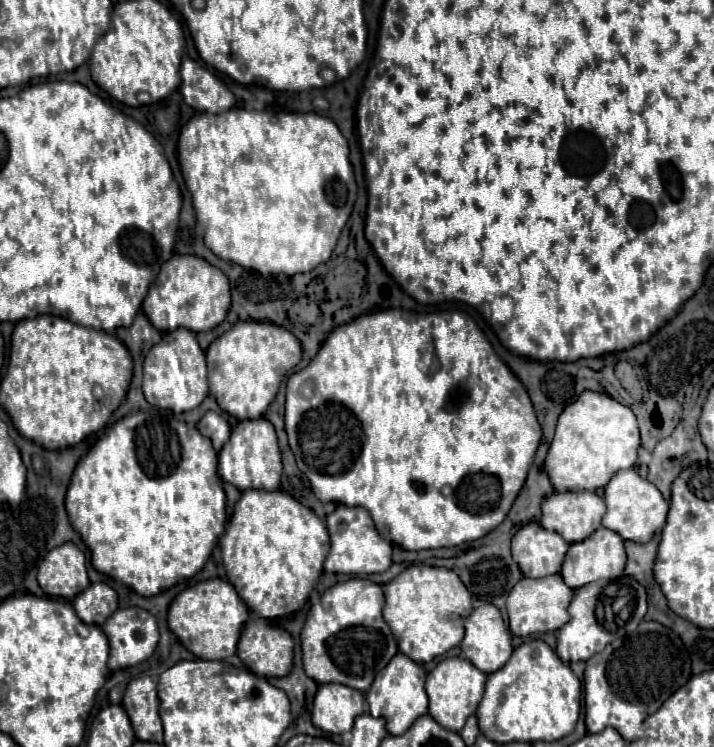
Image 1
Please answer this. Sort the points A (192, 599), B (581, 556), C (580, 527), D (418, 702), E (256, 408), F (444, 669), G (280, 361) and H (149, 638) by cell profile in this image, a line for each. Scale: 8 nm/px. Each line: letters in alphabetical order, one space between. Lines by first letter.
A
B
C
D
E G
F
H

